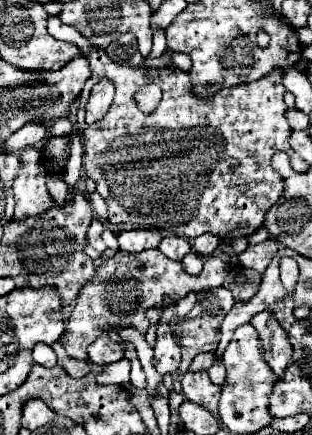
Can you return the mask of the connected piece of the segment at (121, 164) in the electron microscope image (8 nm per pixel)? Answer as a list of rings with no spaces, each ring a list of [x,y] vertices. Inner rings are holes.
[[[49,16],[47,20],[49,34],[57,40],[75,42],[81,52],[87,54],[91,62],[93,76],[87,80],[81,96],[79,96],[79,112],[77,112],[77,132],[83,136],[83,170],[87,178],[97,184],[97,192],[105,198],[109,206],[109,222],[111,224],[139,224],[141,228],[155,228],[163,234],[183,234],[193,240],[201,234],[215,234],[223,240],[251,236],[255,230],[263,226],[267,210],[279,200],[283,192],[281,174],[269,170],[271,156],[275,152],[293,154],[289,146],[291,128],[285,118],[285,102],[283,102],[283,72],[271,72],[259,78],[257,82],[239,84],[235,88],[223,88],[211,100],[201,100],[191,94],[191,78],[187,72],[179,68],[161,68],[155,72],[147,72],[147,68],[129,68],[115,64],[101,48],[93,46],[83,38],[77,30],[67,24],[61,24],[57,16]],[[101,78],[109,78],[115,84],[115,98],[109,112],[95,122],[93,126],[85,122],[85,104],[91,94],[91,84]],[[155,82],[163,90],[163,100],[153,114],[143,114],[135,104],[135,92],[143,86]],[[201,128],[201,132],[159,132],[159,130],[191,130]]]

